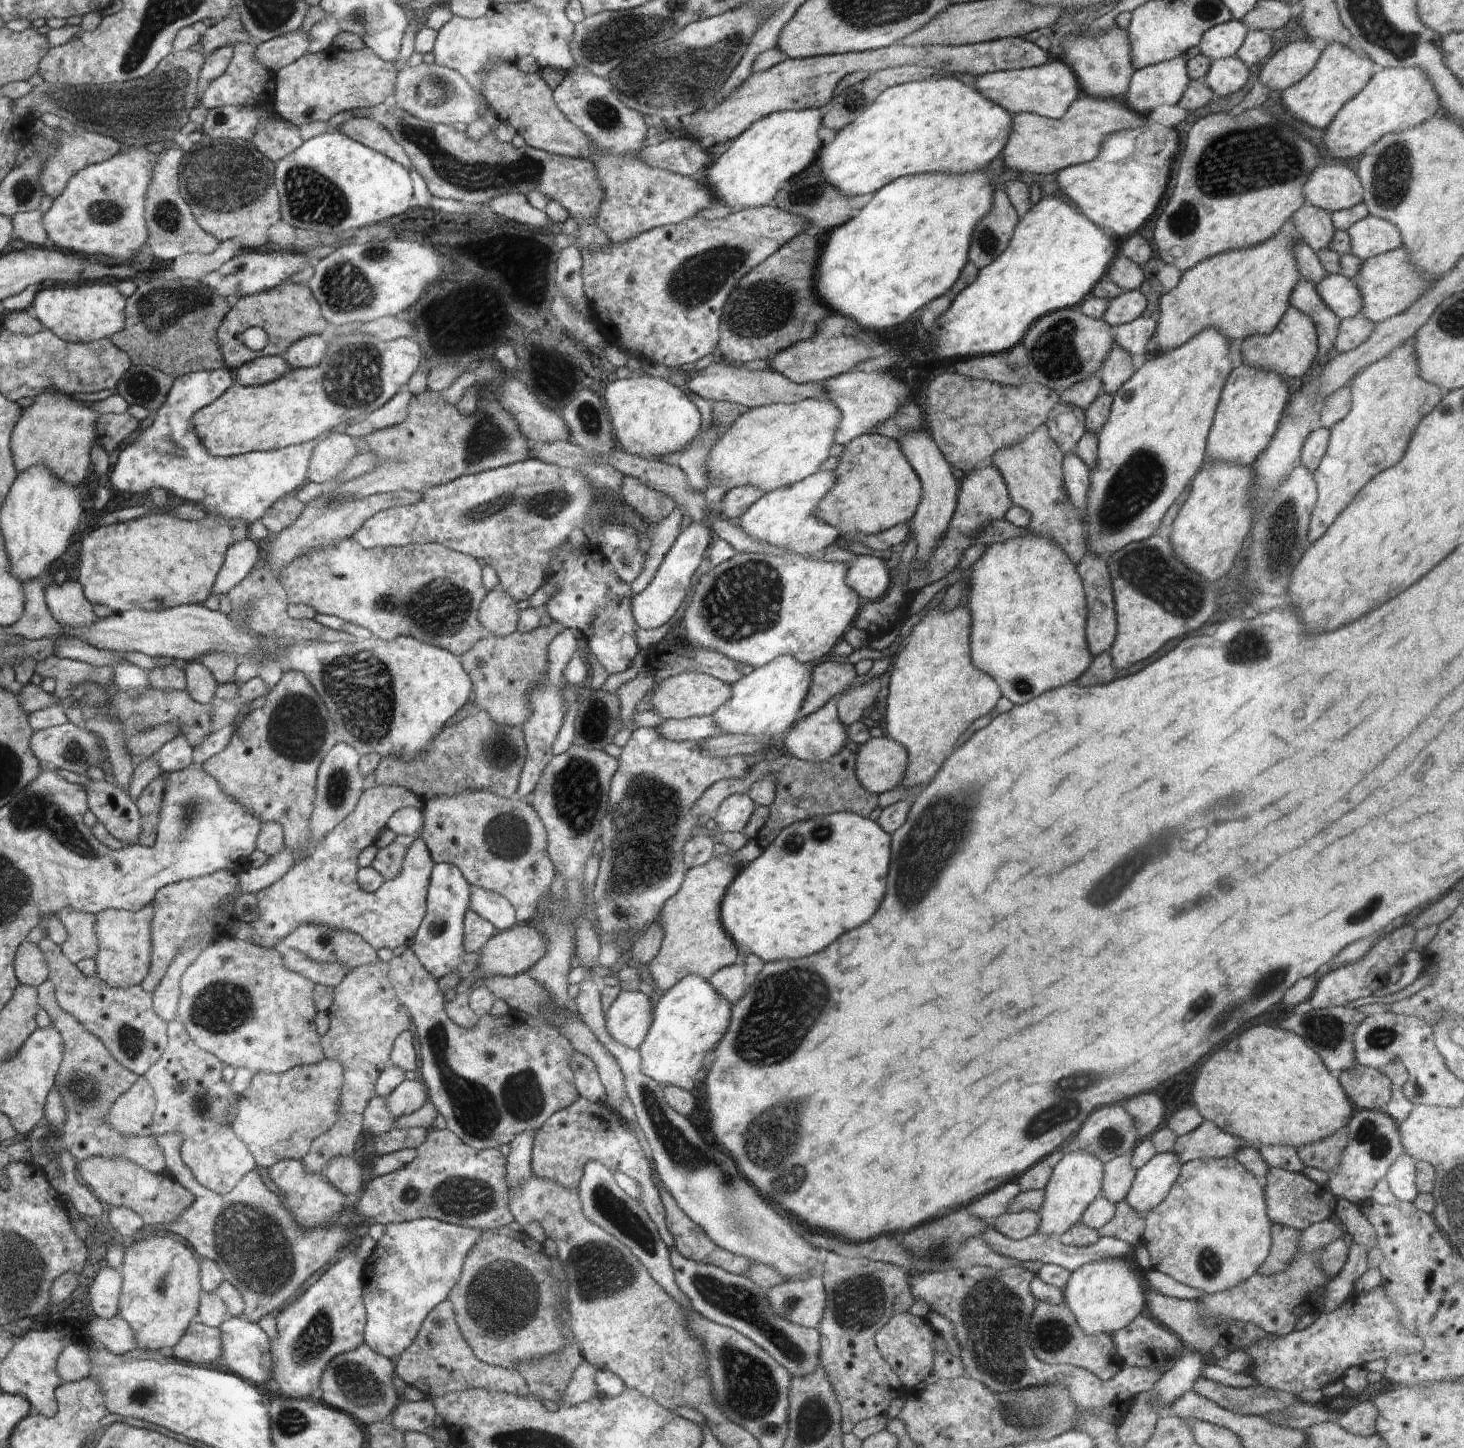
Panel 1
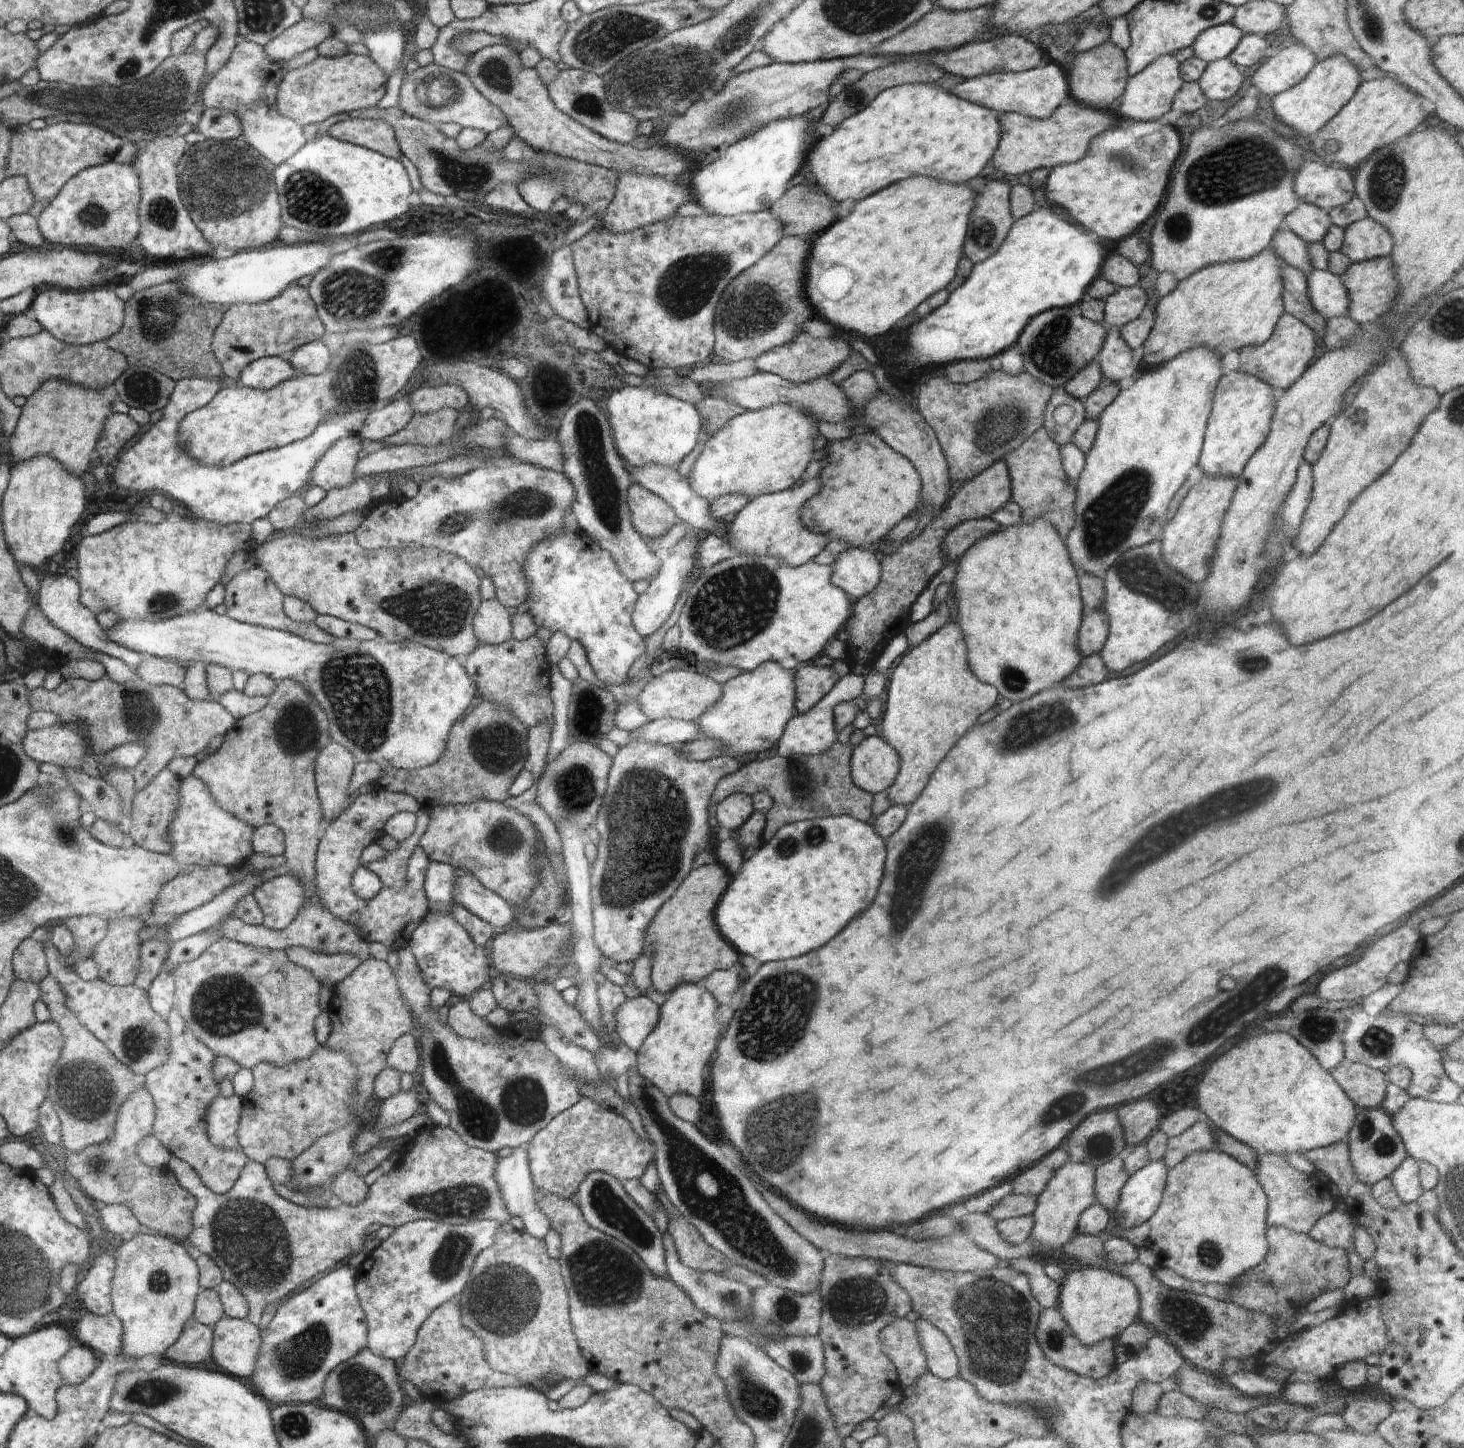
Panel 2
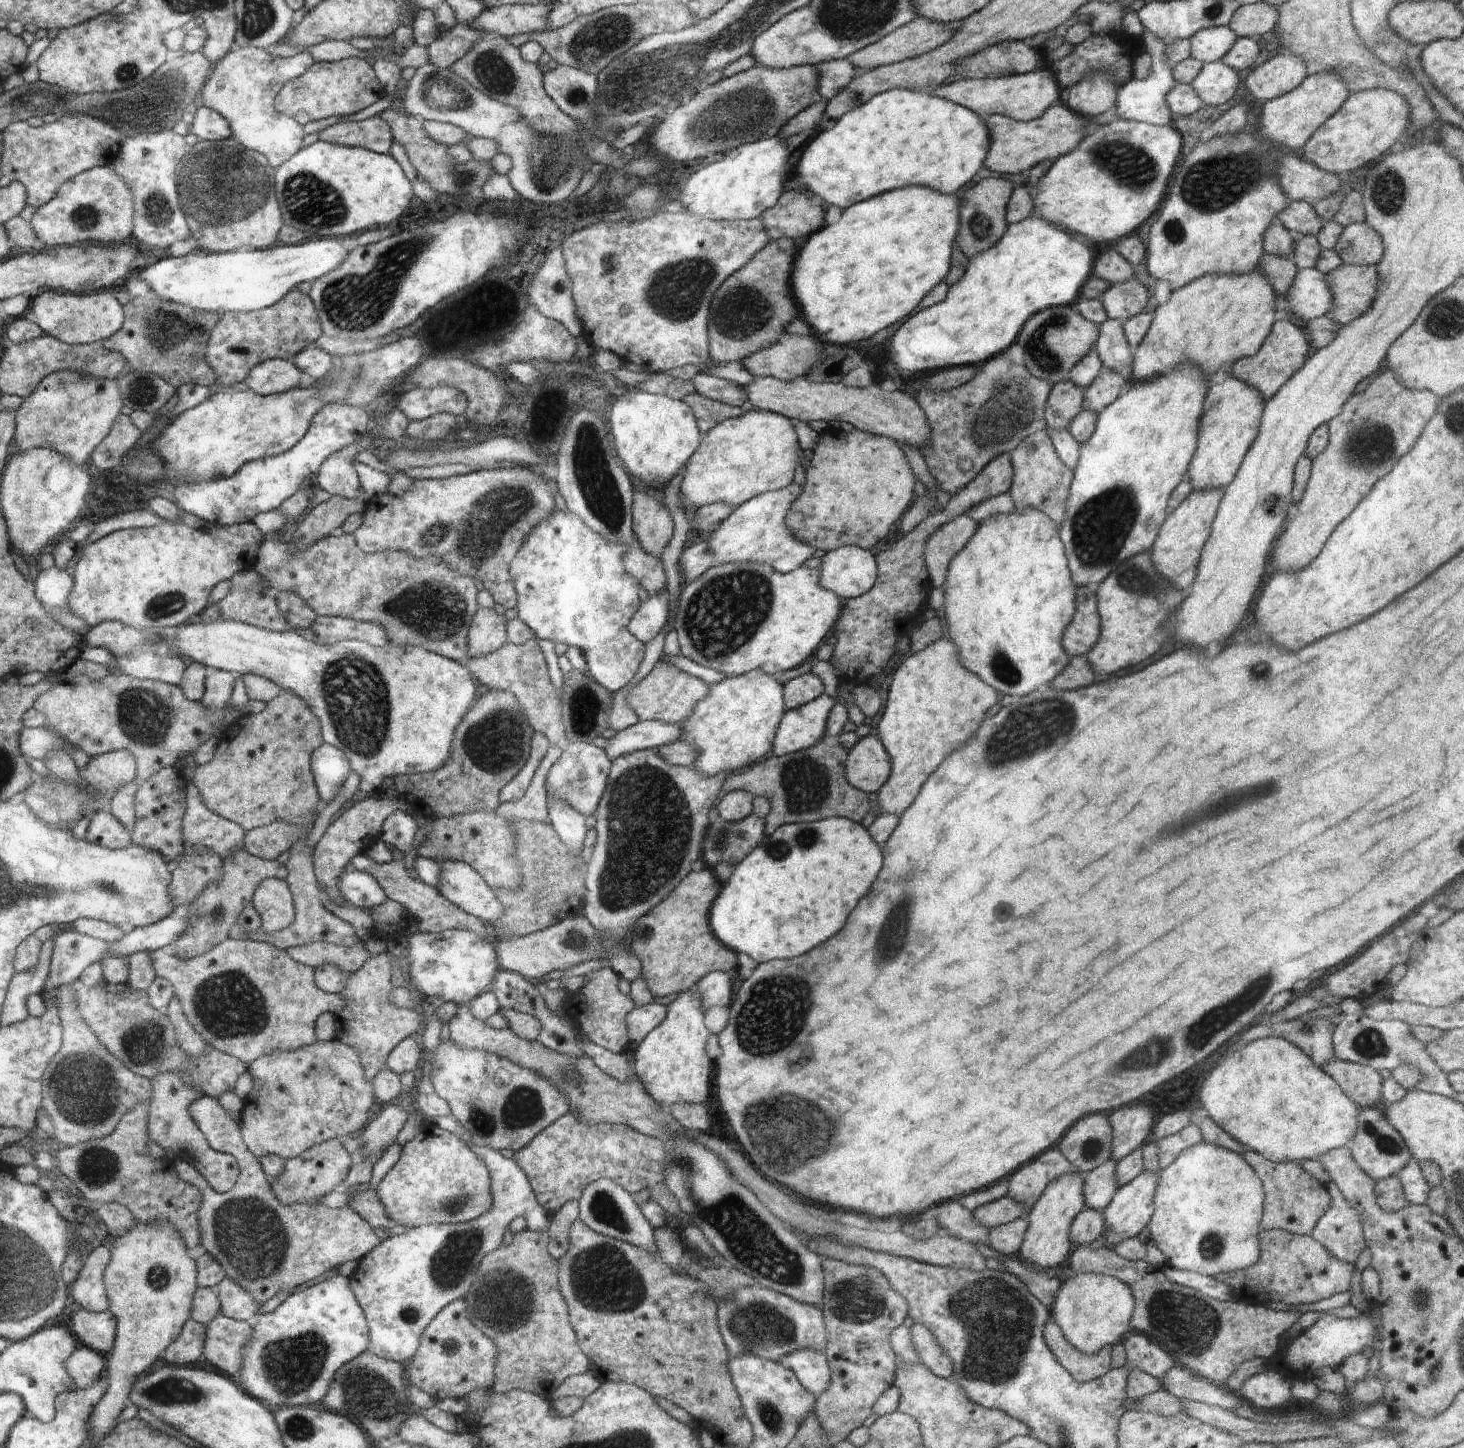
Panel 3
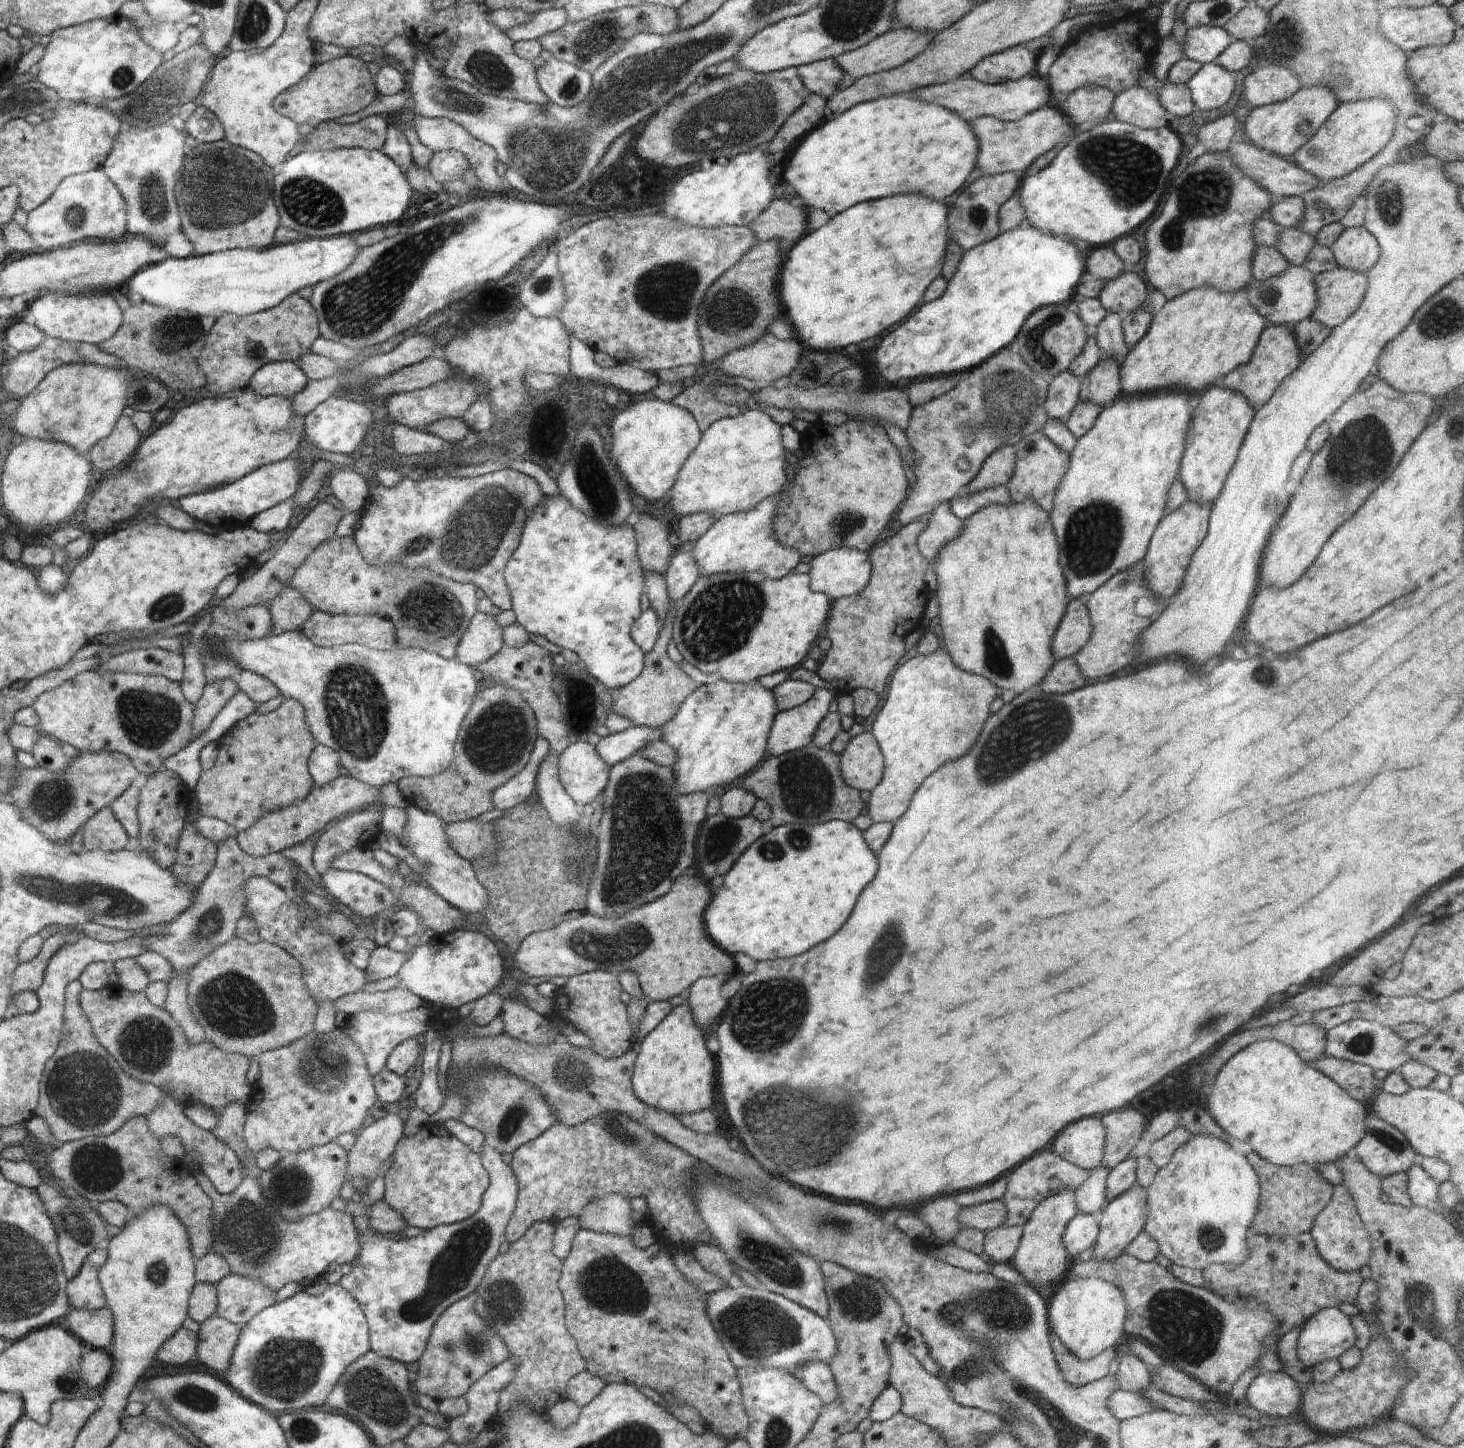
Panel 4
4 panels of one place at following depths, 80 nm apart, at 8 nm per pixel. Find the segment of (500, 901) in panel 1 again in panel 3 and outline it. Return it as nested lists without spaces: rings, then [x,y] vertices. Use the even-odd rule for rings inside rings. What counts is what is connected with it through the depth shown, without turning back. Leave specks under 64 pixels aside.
[[[448,859],[440,864],[443,874],[437,891],[448,902],[486,923],[492,923],[503,913],[492,888],[467,862]]]

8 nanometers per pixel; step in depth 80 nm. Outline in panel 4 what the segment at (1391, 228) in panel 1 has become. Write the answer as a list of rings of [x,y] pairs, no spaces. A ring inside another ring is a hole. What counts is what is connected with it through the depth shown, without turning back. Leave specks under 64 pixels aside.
[[[1364,227],[1345,229],[1331,249],[1338,267],[1365,275],[1378,262],[1380,256],[1375,236]]]

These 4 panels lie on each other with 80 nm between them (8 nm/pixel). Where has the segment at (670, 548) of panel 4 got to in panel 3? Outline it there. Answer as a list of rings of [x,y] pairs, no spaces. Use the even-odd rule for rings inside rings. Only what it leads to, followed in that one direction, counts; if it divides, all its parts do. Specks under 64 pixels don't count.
[[[642,490],[634,493],[632,512],[633,533],[641,549],[647,555],[660,557],[674,530],[668,508]]]

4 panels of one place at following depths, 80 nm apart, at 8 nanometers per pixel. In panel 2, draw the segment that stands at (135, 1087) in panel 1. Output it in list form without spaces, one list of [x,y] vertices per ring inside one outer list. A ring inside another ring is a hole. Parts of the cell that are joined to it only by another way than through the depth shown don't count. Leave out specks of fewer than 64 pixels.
[[[143,1087],[129,1095],[118,1112],[118,1118],[116,1134],[110,1141],[92,1145],[82,1153],[65,1152],[64,1170],[70,1173],[76,1187],[94,1204],[126,1205],[135,1213],[140,1224],[148,1226],[153,1232],[187,1242],[191,1237],[198,1200],[183,1187],[168,1166],[160,1169],[149,1167],[137,1151],[140,1142],[151,1135],[155,1122],[155,1103],[150,1092]]]

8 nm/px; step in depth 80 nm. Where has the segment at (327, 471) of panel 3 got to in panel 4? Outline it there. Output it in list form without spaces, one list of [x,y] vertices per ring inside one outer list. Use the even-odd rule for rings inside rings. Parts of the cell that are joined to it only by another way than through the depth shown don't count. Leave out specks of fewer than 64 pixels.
[[[340,470],[326,477],[333,495],[340,500],[345,512],[364,514],[369,505],[369,486],[364,477],[353,471]]]

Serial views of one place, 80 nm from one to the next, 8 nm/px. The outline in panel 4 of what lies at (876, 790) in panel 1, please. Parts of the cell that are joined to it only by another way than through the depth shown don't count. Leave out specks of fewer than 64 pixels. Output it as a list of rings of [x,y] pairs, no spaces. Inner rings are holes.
[[[871,732],[853,736],[839,754],[844,782],[856,790],[871,791],[883,775],[883,752]]]

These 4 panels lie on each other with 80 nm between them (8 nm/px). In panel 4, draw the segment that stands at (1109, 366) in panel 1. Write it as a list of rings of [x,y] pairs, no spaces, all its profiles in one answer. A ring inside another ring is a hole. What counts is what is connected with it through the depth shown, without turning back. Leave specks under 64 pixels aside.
[[[1107,313],[1093,331],[1102,358],[1116,357],[1118,362],[1122,362],[1128,348],[1125,346],[1121,318],[1117,314]]]

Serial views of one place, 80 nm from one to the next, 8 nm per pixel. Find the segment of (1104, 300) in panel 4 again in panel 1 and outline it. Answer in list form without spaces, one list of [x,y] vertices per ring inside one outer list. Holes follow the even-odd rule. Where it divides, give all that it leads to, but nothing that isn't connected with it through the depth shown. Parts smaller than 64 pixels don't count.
[[[1139,289],[1122,291],[1109,301],[1103,319],[1112,328],[1116,325],[1123,325],[1144,315],[1146,305],[1146,297],[1140,293]]]

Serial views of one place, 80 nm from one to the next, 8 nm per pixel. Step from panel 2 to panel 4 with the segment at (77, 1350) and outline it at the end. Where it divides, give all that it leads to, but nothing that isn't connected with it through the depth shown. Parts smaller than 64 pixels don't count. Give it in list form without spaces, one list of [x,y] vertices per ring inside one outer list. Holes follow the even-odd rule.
[[[90,1349],[84,1353],[81,1370],[88,1390],[99,1391],[106,1384],[113,1369],[109,1350]]]

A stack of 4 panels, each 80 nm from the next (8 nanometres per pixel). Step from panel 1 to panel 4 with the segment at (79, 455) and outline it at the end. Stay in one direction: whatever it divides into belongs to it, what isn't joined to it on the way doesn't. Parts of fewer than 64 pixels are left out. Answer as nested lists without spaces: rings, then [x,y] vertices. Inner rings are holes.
[[[72,363],[51,370],[30,394],[20,400],[14,413],[14,429],[17,440],[43,439],[44,441],[62,441],[78,450],[88,452],[103,438],[113,432],[115,425],[127,406],[127,386],[131,385],[128,371],[123,365],[114,367],[92,363]]]

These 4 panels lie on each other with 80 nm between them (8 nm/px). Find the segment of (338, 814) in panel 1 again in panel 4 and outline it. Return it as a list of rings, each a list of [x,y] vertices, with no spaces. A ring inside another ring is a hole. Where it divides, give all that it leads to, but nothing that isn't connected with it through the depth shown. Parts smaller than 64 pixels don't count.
[[[316,744],[309,758],[309,772],[318,786],[330,784],[332,780],[340,776],[338,767],[342,766],[339,754],[330,747]]]

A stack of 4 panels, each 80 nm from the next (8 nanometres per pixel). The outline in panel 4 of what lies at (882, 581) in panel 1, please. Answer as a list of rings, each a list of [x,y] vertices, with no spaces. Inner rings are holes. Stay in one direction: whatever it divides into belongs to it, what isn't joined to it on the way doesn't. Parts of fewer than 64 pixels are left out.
[[[836,547],[815,556],[809,562],[810,569],[808,572],[811,576],[810,586],[812,586],[812,590],[826,593],[830,599],[854,597],[860,594],[866,588],[871,573],[871,562],[867,553],[867,551],[862,552],[848,547]]]

